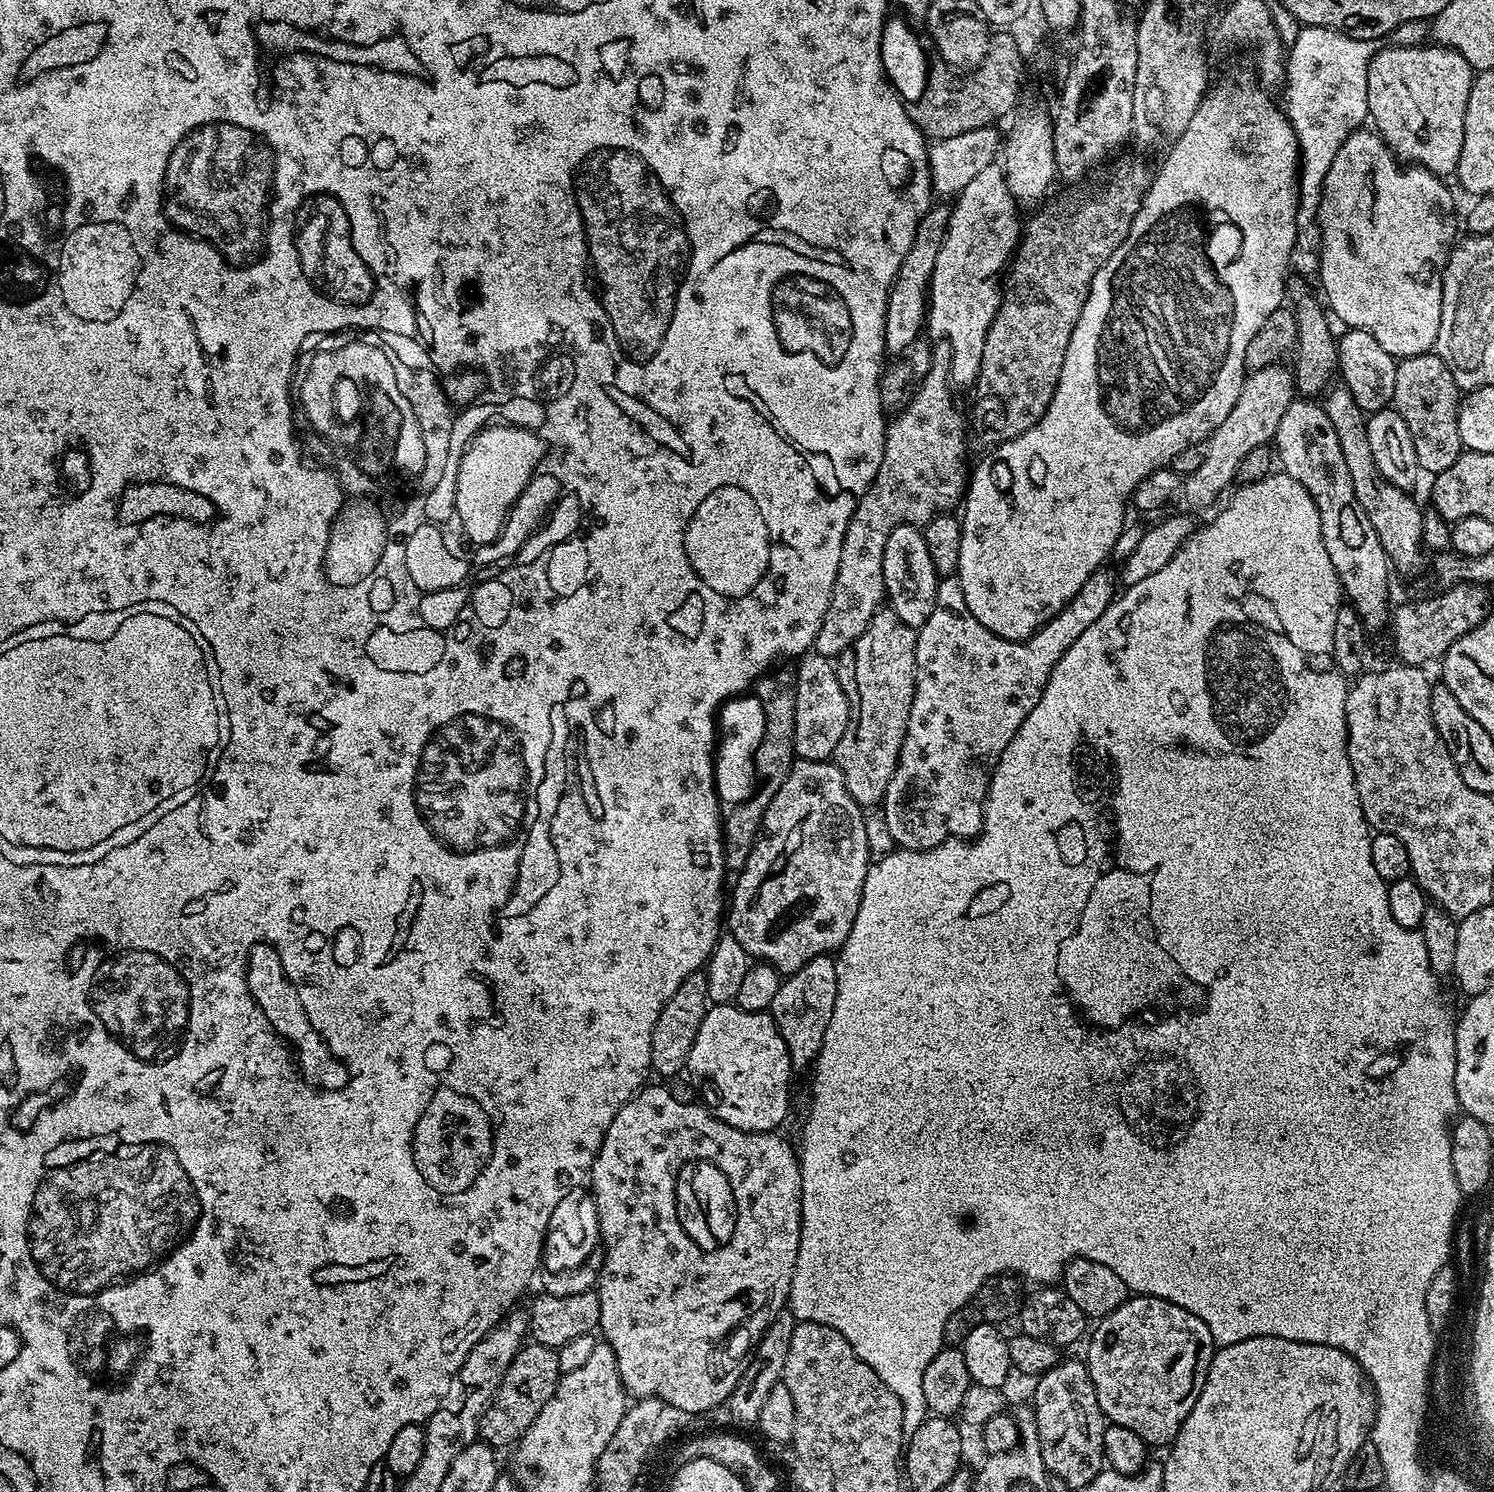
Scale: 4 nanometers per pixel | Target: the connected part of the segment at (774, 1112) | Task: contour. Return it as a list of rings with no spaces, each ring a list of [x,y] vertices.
[[[735,1003],[712,1004],[698,1026],[698,1038],[688,1055],[687,1071],[693,1072],[702,1083],[708,1084],[708,1092],[716,1096],[716,1105],[710,1111],[722,1122],[743,1132],[771,1132],[788,1116],[788,1083],[794,1069],[786,1050],[786,1042],[768,1012],[747,1012]]]

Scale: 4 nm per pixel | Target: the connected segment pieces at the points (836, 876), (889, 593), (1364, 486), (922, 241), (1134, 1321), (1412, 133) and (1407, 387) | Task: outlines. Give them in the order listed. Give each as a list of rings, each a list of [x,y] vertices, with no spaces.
[[[795,810],[776,816],[772,820],[766,819],[765,816],[762,818],[760,833],[756,835],[756,841],[746,858],[743,871],[735,877],[736,886],[733,890],[731,887],[730,903],[726,908],[727,931],[734,938],[738,938],[742,950],[746,950],[753,961],[774,966],[781,974],[791,974],[802,970],[806,962],[835,953],[844,947],[846,938],[850,934],[850,926],[854,926],[854,918],[858,918],[858,906],[862,902],[862,886],[866,882],[866,874],[870,867],[866,826],[866,816],[814,816],[807,810]]]
[[[900,524],[887,538],[882,560],[885,595],[889,605],[906,626],[919,629],[938,606],[936,592],[940,577],[934,570],[923,531],[913,524]]]
[[[1336,384],[1326,391],[1322,403],[1338,433],[1342,454],[1345,455],[1346,466],[1349,467],[1351,482],[1354,485],[1355,497],[1361,503],[1362,510],[1366,512],[1378,536],[1381,539],[1418,538],[1421,534],[1423,511],[1418,508],[1411,493],[1394,486],[1378,470],[1374,454],[1371,453],[1367,417],[1355,402],[1353,395],[1346,386]]]
[[[938,202],[928,209],[928,213],[919,222],[914,242],[899,267],[899,274],[888,292],[887,320],[884,327],[885,351],[892,356],[905,352],[921,335],[922,324],[926,322],[928,301],[933,270],[936,268],[938,253],[948,233],[952,207],[949,203]]]
[[[1139,1294],[1129,1295],[1124,1304],[1118,1306],[1118,1310],[1109,1316],[1099,1317],[1097,1324],[1100,1325],[1093,1330],[1092,1337],[1091,1332],[1087,1337],[1086,1365],[1105,1421],[1126,1426],[1126,1430],[1134,1430],[1134,1434],[1138,1434],[1138,1438],[1142,1438],[1149,1446],[1171,1445],[1182,1422],[1186,1422],[1194,1402],[1198,1402],[1198,1394],[1202,1394],[1212,1356],[1218,1347],[1212,1341],[1210,1326],[1206,1326],[1202,1318],[1190,1314],[1190,1310],[1174,1306],[1174,1302]]]
[[[1425,42],[1397,48],[1389,46],[1375,53],[1368,71],[1368,114],[1375,131],[1388,143],[1396,159],[1433,172],[1435,176],[1448,178],[1458,166],[1462,154],[1462,138],[1466,126],[1466,102],[1470,98],[1474,70],[1470,62],[1453,48]]]
[[[1435,351],[1405,356],[1397,363],[1392,404],[1410,430],[1416,461],[1425,473],[1435,474],[1454,466],[1460,453],[1465,451],[1456,421],[1461,399],[1462,390],[1454,382],[1454,374]]]

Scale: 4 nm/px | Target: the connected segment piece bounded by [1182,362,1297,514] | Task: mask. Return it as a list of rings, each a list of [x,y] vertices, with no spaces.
[[[1277,362],[1245,375],[1238,402],[1234,402],[1234,410],[1226,414],[1226,422],[1222,422],[1222,426],[1218,426],[1208,437],[1198,470],[1188,474],[1183,481],[1182,500],[1184,496],[1184,504],[1189,508],[1185,509],[1189,513],[1197,514],[1203,508],[1210,507],[1228,487],[1233,487],[1235,471],[1246,458],[1246,454],[1256,447],[1275,441],[1278,422],[1282,422],[1282,414],[1286,414],[1297,395],[1293,369],[1283,368],[1284,366]]]

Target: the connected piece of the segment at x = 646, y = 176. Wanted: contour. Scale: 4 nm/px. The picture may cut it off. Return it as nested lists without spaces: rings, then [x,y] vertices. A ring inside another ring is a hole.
[[[615,144],[613,148],[588,148],[576,164],[572,164],[572,176],[568,176],[568,188],[572,188],[572,204],[576,204],[576,224],[580,224],[580,240],[584,240],[584,288],[588,288],[588,296],[596,300],[596,308],[604,312],[604,320],[608,320],[608,328],[612,328],[612,340],[618,341],[618,350],[622,350],[624,364],[632,364],[632,368],[648,368],[660,352],[664,352],[664,344],[668,344],[668,332],[672,332],[672,324],[676,324],[676,308],[680,308],[680,292],[684,292],[684,284],[688,284],[688,276],[692,276],[692,260],[696,260],[696,240],[692,240],[692,228],[688,228],[688,216],[680,212],[680,204],[676,204],[676,192],[664,184],[664,176],[652,168],[652,160],[644,156],[644,152],[636,152],[636,148],[628,148],[628,144]]]

